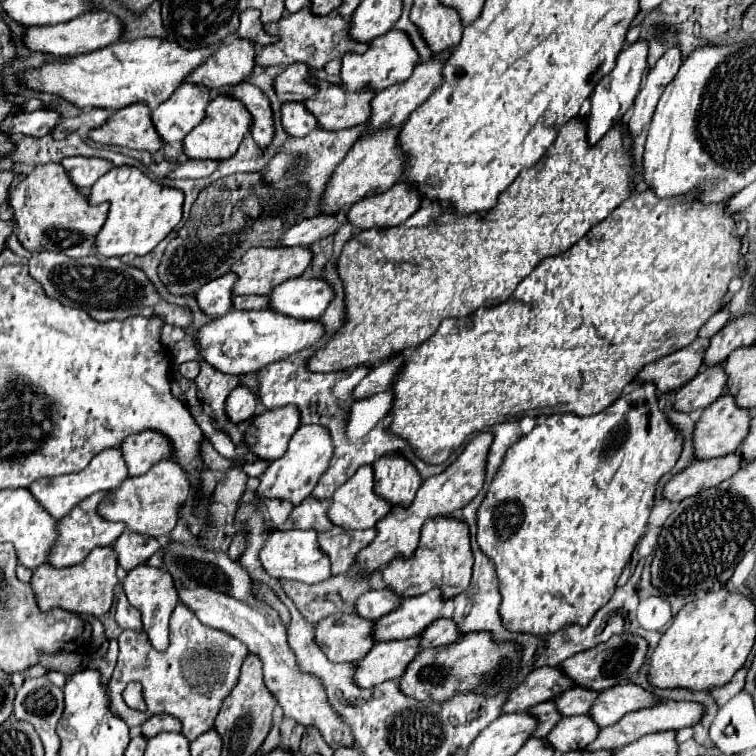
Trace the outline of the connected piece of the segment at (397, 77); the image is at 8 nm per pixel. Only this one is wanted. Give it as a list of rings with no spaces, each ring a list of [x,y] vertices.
[[[391,30],[391,32],[383,34],[381,38],[371,40],[365,54],[353,54],[353,52],[345,54],[339,76],[341,76],[341,84],[349,92],[369,88],[369,90],[373,90],[377,94],[377,92],[385,90],[385,88],[389,88],[393,84],[399,84],[401,80],[409,78],[415,64],[417,64],[417,52],[415,52],[413,44],[409,42],[407,34],[401,32],[401,30]]]

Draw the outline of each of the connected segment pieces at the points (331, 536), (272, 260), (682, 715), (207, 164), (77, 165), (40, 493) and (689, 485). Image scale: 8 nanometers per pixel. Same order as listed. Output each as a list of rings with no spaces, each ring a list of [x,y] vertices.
[[[333,528],[329,532],[319,534],[319,544],[321,550],[329,556],[333,576],[345,574],[351,570],[355,556],[359,550],[363,550],[371,540],[375,538],[375,528],[371,530],[343,530],[343,528]]]
[[[299,246],[297,248],[251,248],[231,268],[231,272],[239,276],[237,284],[233,284],[233,294],[265,296],[281,282],[303,276],[309,264],[311,264],[311,252],[307,248],[299,248]]]
[[[659,702],[651,708],[629,712],[617,724],[601,728],[601,732],[597,734],[597,740],[593,740],[593,744],[589,744],[585,750],[593,750],[593,752],[595,750],[611,750],[611,752],[615,752],[615,750],[619,750],[619,748],[623,748],[623,746],[627,746],[627,744],[631,744],[651,732],[661,732],[661,730],[677,732],[679,728],[685,728],[685,726],[699,722],[701,716],[703,716],[703,706],[697,702]]]
[[[187,160],[185,164],[175,166],[175,170],[167,174],[167,178],[193,178],[193,180],[205,178],[217,166],[219,166],[219,162],[215,162],[215,160]]]
[[[65,158],[63,162],[65,172],[69,174],[69,180],[73,182],[75,188],[79,190],[87,190],[91,188],[105,172],[109,172],[113,168],[111,162],[101,160],[101,158]]]
[[[111,448],[111,450],[105,450],[105,452],[99,452],[91,464],[81,470],[81,472],[75,472],[75,474],[69,474],[69,476],[59,476],[59,478],[45,478],[45,480],[35,480],[31,486],[29,486],[29,492],[33,494],[33,498],[45,506],[45,510],[61,520],[61,516],[65,516],[75,504],[79,504],[81,500],[85,500],[87,496],[99,492],[99,490],[113,490],[117,488],[123,480],[127,478],[127,468],[125,468],[125,460],[119,452],[119,448]]]
[[[727,454],[723,458],[713,460],[695,460],[685,470],[681,470],[677,476],[673,476],[665,488],[663,498],[669,502],[681,502],[689,496],[695,496],[703,492],[705,488],[713,488],[733,476],[741,466],[739,454]]]

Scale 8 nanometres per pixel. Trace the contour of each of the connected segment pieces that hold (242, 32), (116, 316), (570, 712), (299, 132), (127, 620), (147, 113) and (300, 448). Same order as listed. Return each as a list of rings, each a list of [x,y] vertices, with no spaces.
[[[245,10],[245,12],[241,12],[237,36],[239,36],[239,38],[247,38],[247,40],[253,40],[257,46],[265,46],[265,44],[275,42],[275,36],[265,34],[263,24],[261,24],[261,20],[259,20],[259,14],[257,14],[255,10]]]
[[[41,252],[29,258],[29,274],[43,286],[47,296],[57,298],[65,306],[83,308],[93,320],[109,322],[109,320],[125,320],[131,316],[159,316],[163,322],[173,326],[189,326],[191,312],[187,308],[167,304],[157,292],[149,278],[133,266],[121,264],[117,258],[101,258],[87,256],[81,260],[73,260],[65,254]]]
[[[569,688],[561,692],[561,696],[553,698],[557,704],[557,712],[561,710],[561,716],[577,716],[577,714],[587,714],[597,700],[597,692],[585,690],[585,688]]]
[[[285,102],[281,106],[281,124],[289,136],[307,136],[317,128],[317,120],[299,102]]]
[[[117,594],[117,604],[115,604],[115,622],[121,628],[131,628],[131,630],[141,630],[141,616],[139,610],[133,608],[123,594]]]
[[[129,104],[129,108],[113,112],[103,126],[89,130],[87,136],[97,144],[127,146],[149,152],[157,152],[163,146],[163,140],[151,124],[151,110],[147,104]]]
[[[299,426],[297,432],[289,440],[287,452],[281,458],[269,462],[269,466],[259,476],[257,494],[265,500],[285,500],[285,502],[291,502],[293,506],[297,506],[301,500],[311,496],[315,484],[319,482],[321,474],[329,466],[331,456],[333,456],[333,442],[331,442],[327,428]]]

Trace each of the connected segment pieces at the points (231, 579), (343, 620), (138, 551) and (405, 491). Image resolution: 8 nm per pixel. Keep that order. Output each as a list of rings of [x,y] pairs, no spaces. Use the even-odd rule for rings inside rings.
[[[171,538],[163,542],[161,550],[163,566],[173,576],[179,600],[205,626],[223,630],[239,638],[247,644],[251,654],[257,654],[261,658],[265,686],[269,688],[269,692],[273,692],[275,700],[283,708],[283,714],[303,726],[315,726],[333,750],[355,748],[357,742],[353,740],[351,728],[331,708],[321,680],[317,680],[317,676],[309,672],[301,672],[297,658],[293,656],[293,650],[287,642],[287,628],[283,626],[279,614],[269,608],[269,604],[257,598],[249,574],[221,550],[205,550],[197,544],[185,546]]]
[[[333,614],[315,626],[315,642],[331,662],[359,662],[371,648],[371,620],[355,614]]]
[[[123,532],[111,548],[117,554],[119,566],[129,572],[139,564],[145,564],[159,550],[159,542],[155,538],[139,536],[135,532]]]
[[[401,456],[381,458],[373,464],[375,494],[391,506],[409,506],[421,486],[421,476],[411,462]]]

